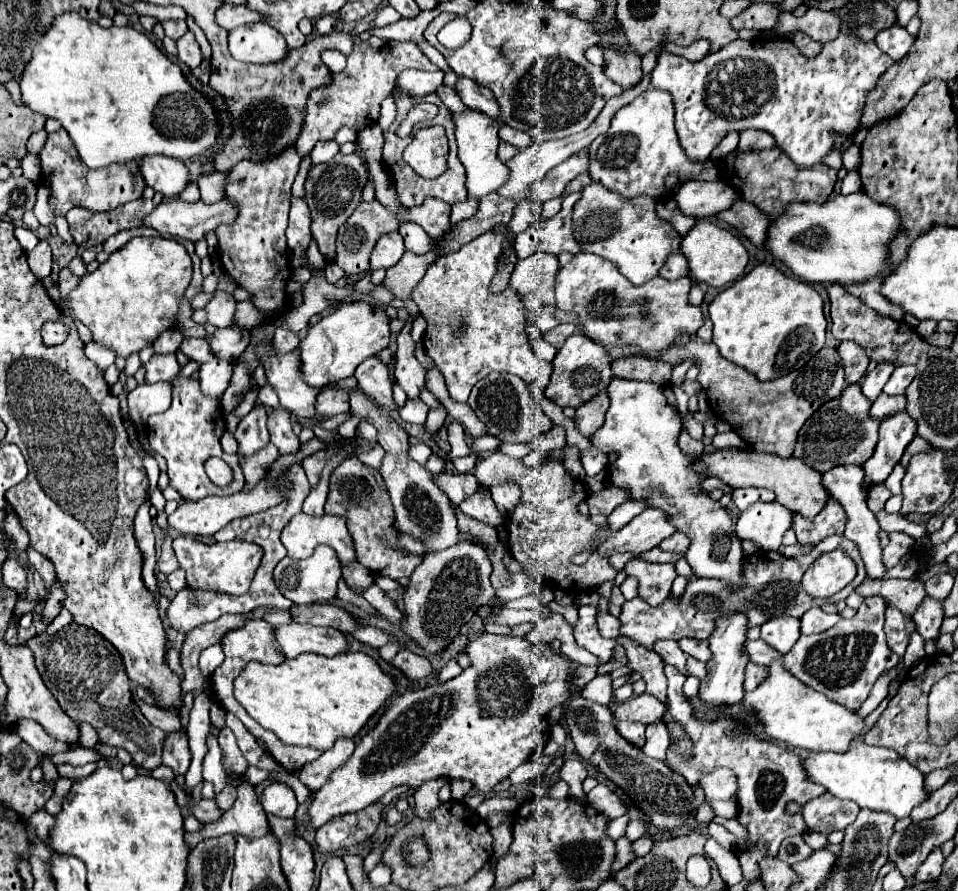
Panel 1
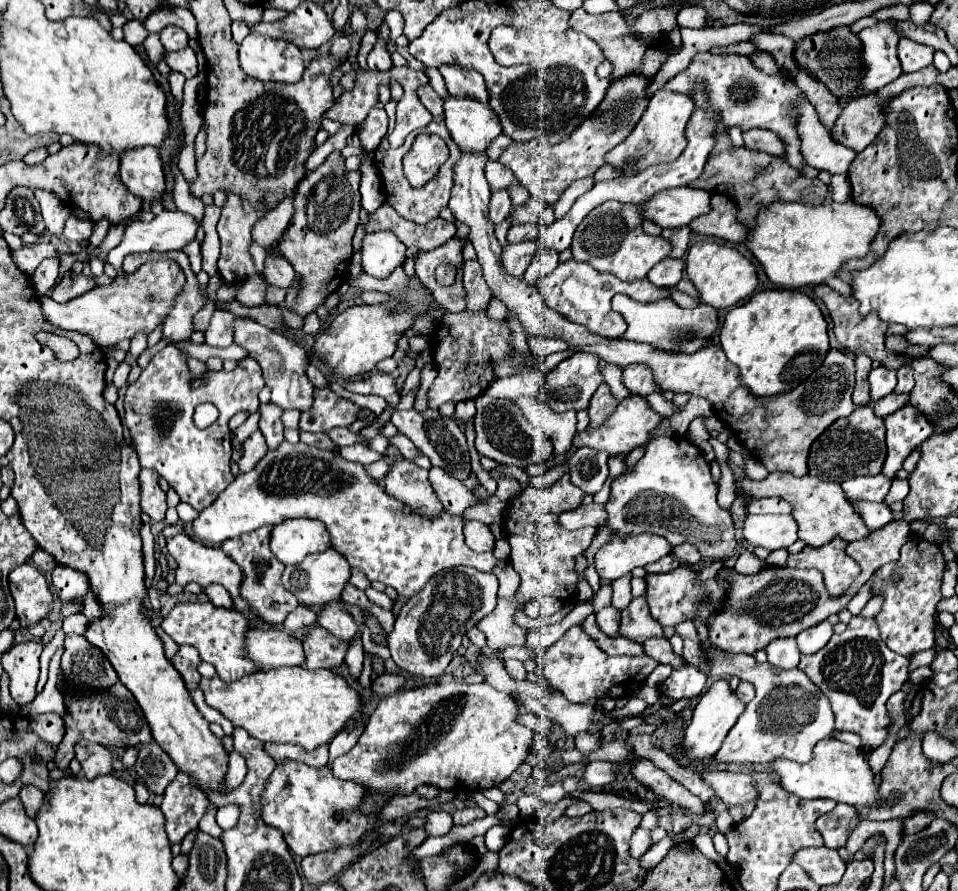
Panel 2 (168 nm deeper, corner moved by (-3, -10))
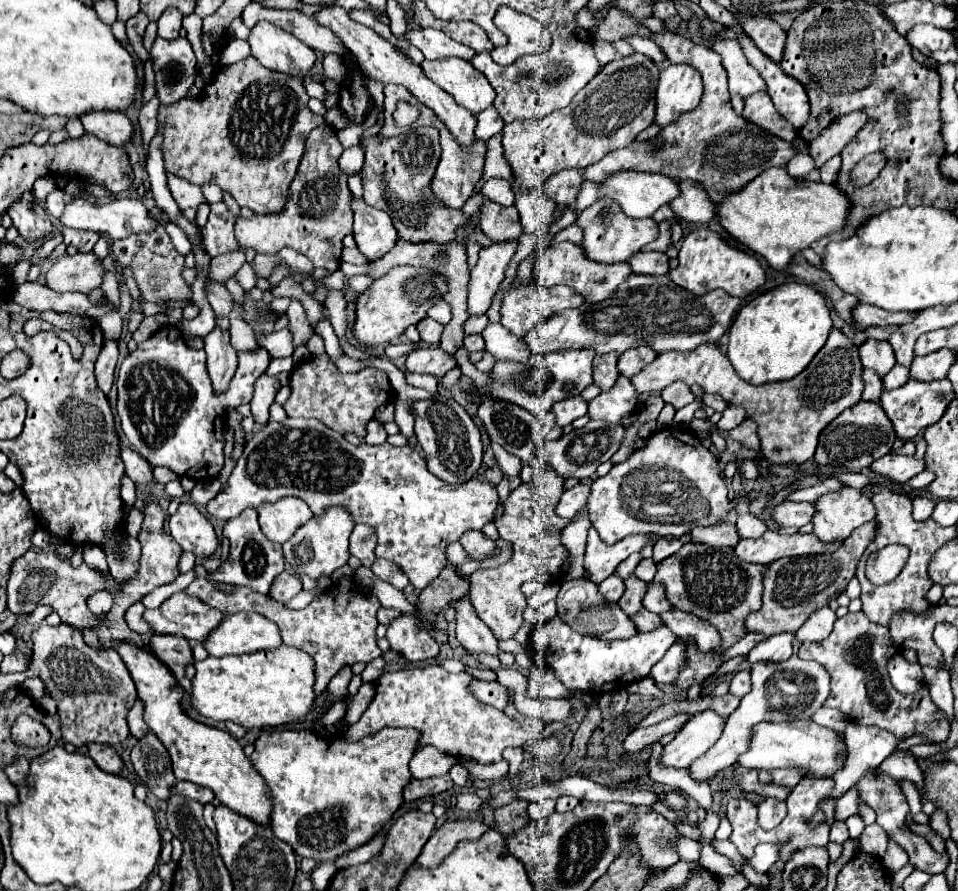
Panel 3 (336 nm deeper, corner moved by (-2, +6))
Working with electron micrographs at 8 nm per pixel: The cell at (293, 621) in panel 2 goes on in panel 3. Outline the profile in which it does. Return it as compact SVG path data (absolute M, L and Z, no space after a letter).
M282 572L282 574L274 580L272 590L270 590L270 596L272 596L274 600L286 604L286 602L290 602L300 590L302 590L302 582L300 582L296 576L292 576L292 574L288 574L288 572Z

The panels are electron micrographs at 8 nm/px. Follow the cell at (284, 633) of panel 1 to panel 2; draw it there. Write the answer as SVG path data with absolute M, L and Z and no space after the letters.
M249 628L245 634L243 652L261 670L303 664L303 646L299 644L299 640L275 628Z

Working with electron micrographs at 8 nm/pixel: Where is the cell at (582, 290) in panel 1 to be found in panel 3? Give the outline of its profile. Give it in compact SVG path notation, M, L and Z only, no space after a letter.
M560 242L554 246L548 246L544 252L539 252L534 261L534 281L538 286L552 288L558 284L566 284L574 288L586 304L598 304L604 300L610 300L616 296L620 284L626 284L630 278L630 264L620 262L620 264L602 264L590 260L584 250L578 244L572 242Z

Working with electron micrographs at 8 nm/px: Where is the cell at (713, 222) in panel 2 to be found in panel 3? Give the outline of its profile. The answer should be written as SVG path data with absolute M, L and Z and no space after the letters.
M690 180L682 182L682 194L670 202L670 208L678 218L686 222L708 224L718 218L716 204L706 196L706 190L702 188L702 184L690 182Z

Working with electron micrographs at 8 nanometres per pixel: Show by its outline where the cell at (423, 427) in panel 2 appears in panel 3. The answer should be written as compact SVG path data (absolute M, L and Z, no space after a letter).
M432 396L428 400L414 400L412 414L414 434L424 450L428 470L450 484L462 484L470 480L482 464L482 440L480 430L468 412L454 398L442 400L440 396Z

